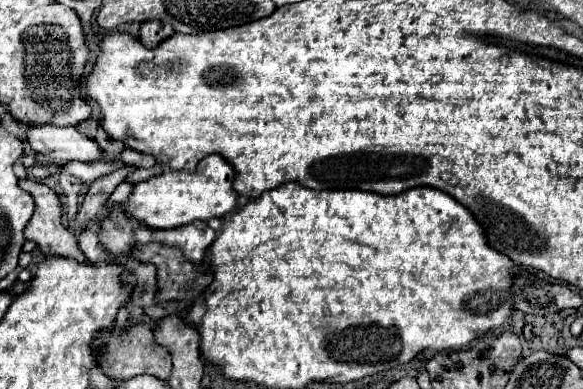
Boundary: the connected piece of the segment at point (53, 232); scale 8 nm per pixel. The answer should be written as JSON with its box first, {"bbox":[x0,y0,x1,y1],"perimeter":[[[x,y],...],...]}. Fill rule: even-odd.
{"bbox":[21,181,87,261],"perimeter":[[[21,181],[21,187],[35,199],[35,213],[25,227],[25,239],[33,239],[45,255],[67,255],[87,261],[77,245],[77,235],[61,223],[61,197],[41,183]]]}

